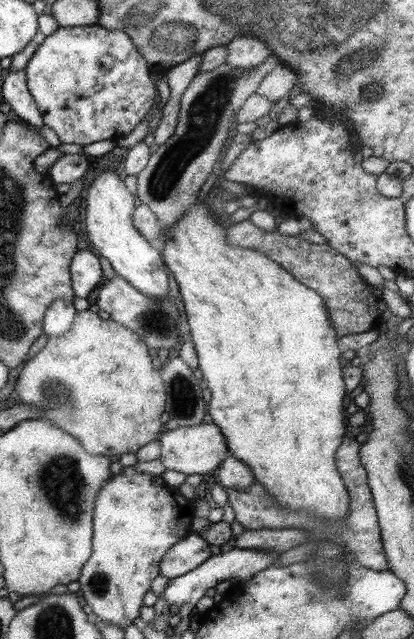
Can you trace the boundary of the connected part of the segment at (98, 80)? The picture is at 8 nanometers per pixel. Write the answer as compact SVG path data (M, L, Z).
M74 26L68 28L60 28L56 32L53 32L50 36L45 36L44 41L37 50L34 52L31 59L28 61L25 68L27 87L29 88L30 95L34 98L37 107L40 109L40 114L43 118L43 123L54 130L59 136L59 140L64 144L80 144L82 146L86 144L92 144L92 142L98 142L99 140L112 140L118 142L120 138L130 134L130 131L141 122L144 118L147 119L148 114L150 114L150 108L154 103L156 93L158 92L156 86L150 80L150 74L147 62L133 40L121 30L106 30L101 26Z

